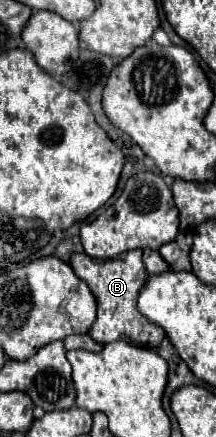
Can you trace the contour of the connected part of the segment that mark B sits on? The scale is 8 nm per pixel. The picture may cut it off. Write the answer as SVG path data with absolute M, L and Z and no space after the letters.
M140 249L122 253L108 261L98 261L84 253L76 253L70 257L70 265L76 271L76 275L82 281L86 281L86 285L90 287L90 291L94 293L96 303L98 303L98 317L88 333L94 341L98 341L102 345L112 343L112 341L128 341L132 345L150 347L150 349L156 349L162 343L162 339L166 337L164 329L160 325L150 323L136 307L138 293L140 293L140 289L144 289L144 283L148 279L148 271L144 269Z

